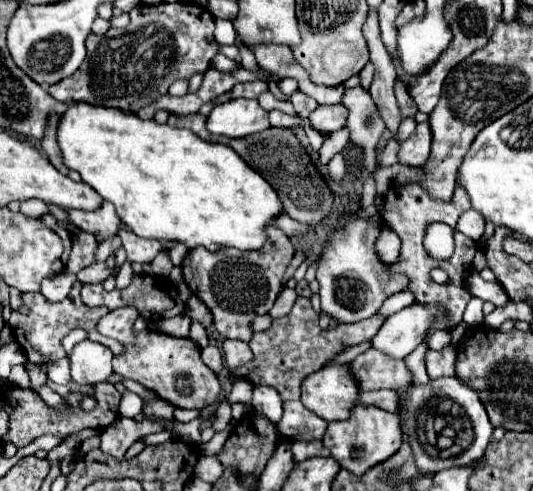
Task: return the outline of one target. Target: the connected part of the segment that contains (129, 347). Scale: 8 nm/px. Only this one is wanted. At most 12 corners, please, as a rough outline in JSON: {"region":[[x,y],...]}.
{"region":[[137,310],[97,324],[125,344],[113,370],[177,408],[205,408],[221,386],[191,338],[133,334]]}

